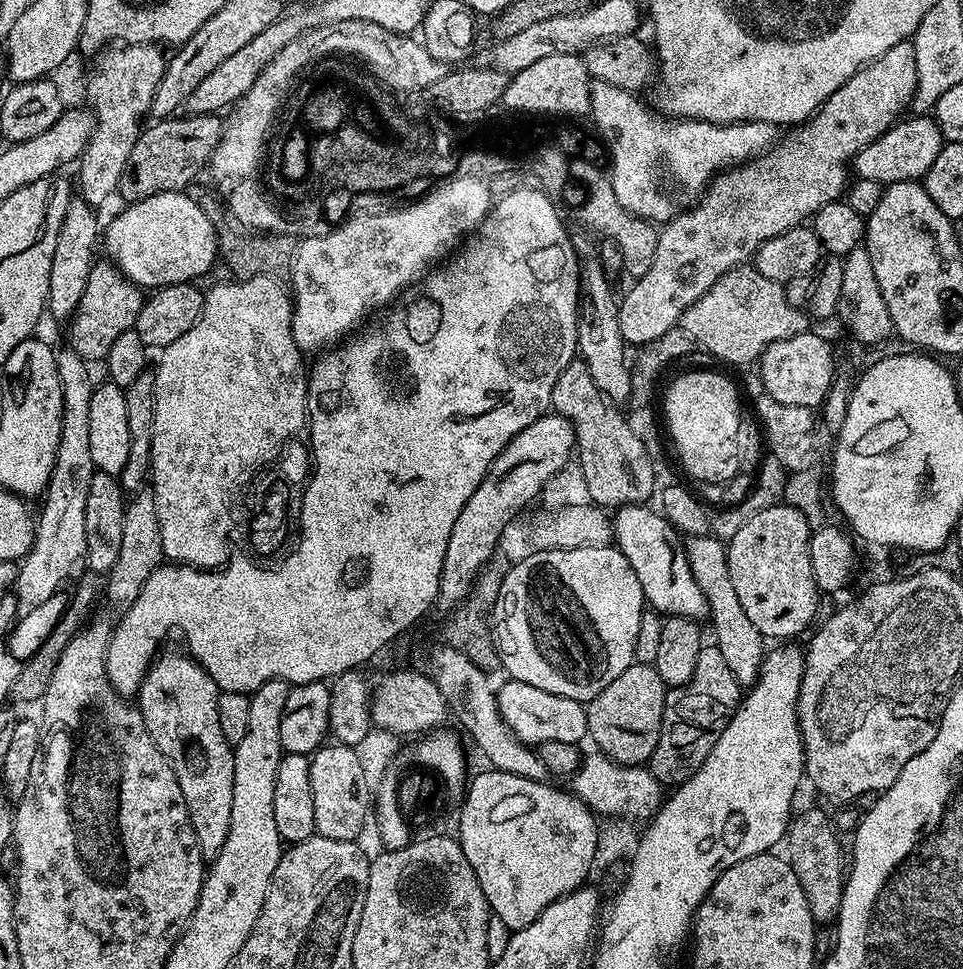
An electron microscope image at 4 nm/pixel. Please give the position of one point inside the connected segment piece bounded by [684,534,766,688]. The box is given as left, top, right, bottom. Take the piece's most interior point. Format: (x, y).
(741, 643)

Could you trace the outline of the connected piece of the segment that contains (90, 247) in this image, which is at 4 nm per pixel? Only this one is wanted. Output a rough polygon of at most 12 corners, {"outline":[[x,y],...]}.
{"outline":[[73,198],[50,262],[47,311],[67,321],[82,300],[102,224]]}

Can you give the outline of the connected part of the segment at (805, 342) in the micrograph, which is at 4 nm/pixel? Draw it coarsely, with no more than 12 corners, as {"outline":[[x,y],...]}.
{"outline":[[815,330],[768,345],[763,391],[786,406],[821,407],[836,377]]}

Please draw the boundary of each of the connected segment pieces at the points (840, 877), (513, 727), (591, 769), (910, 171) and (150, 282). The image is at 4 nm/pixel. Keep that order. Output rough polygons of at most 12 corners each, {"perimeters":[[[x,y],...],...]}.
{"perimeters":[[[820,808],[793,815],[786,859],[817,925],[840,915],[846,856]],[[505,679],[498,710],[522,744],[579,745],[587,707]],[[599,750],[570,777],[600,818],[644,822],[662,785],[644,766]],[[912,114],[852,159],[859,179],[923,181],[945,143]],[[184,192],[124,206],[107,259],[141,289],[199,281],[215,228]]]}

